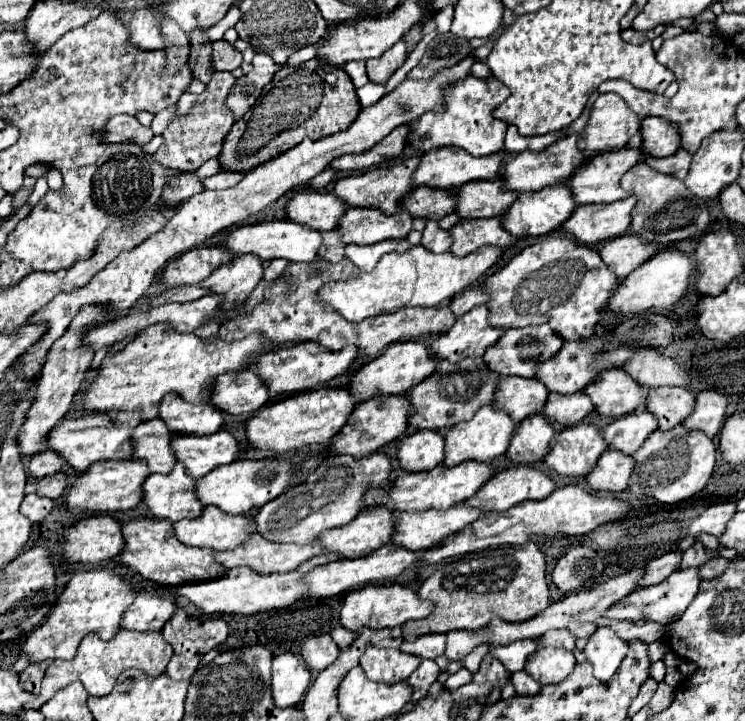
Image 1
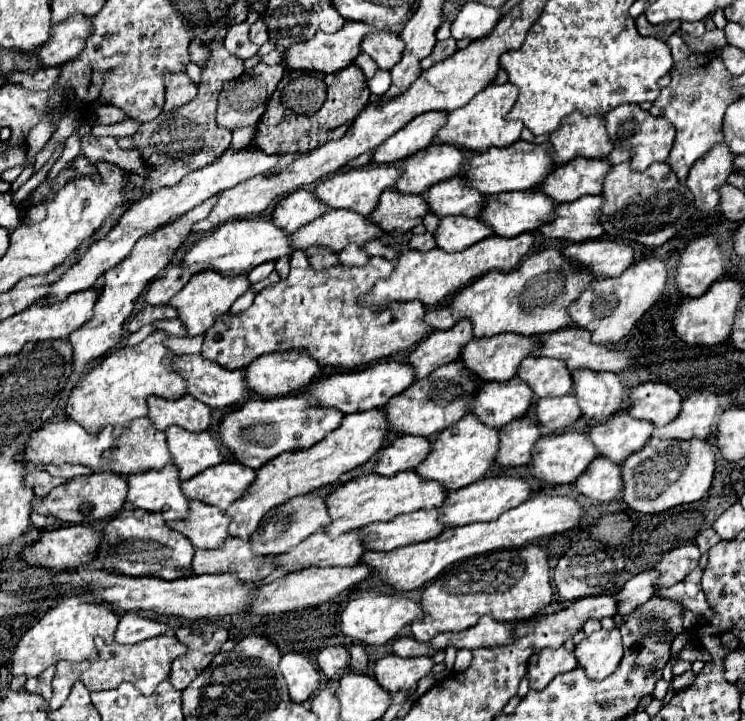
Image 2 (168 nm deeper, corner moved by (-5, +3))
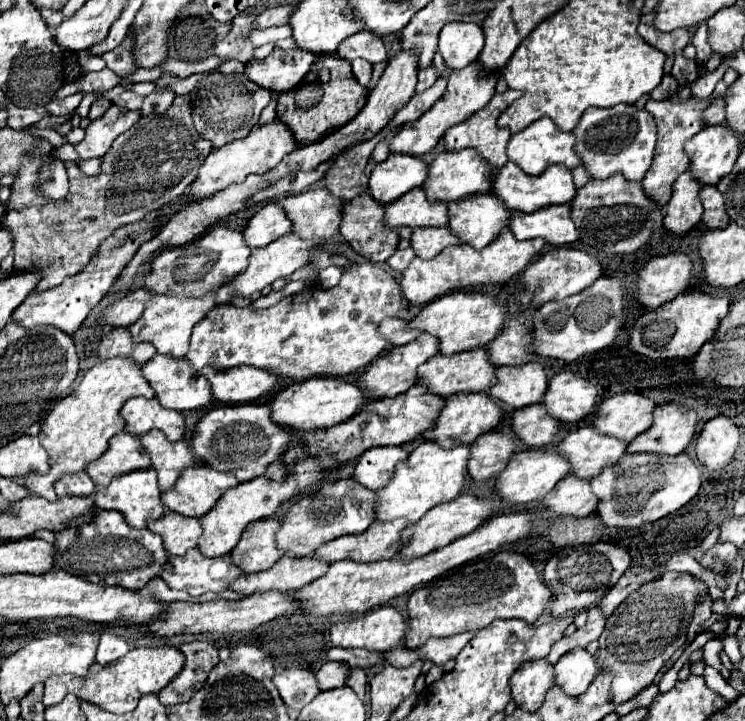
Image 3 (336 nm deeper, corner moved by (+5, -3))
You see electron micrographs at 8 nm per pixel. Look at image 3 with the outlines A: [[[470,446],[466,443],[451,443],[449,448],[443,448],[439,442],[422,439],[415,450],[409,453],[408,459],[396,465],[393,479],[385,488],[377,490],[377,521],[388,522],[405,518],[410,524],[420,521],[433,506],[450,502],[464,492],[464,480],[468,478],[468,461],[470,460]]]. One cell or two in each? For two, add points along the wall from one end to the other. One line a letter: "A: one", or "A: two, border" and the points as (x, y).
A: one

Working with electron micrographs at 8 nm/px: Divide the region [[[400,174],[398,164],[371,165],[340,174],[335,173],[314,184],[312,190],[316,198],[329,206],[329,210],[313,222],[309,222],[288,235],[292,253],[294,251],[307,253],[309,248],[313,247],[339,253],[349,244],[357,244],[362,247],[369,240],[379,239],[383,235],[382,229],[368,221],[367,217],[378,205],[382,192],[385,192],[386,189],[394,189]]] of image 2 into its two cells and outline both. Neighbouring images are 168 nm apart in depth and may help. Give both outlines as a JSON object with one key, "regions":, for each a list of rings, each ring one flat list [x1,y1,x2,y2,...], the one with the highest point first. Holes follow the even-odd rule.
{"regions":[[[371,165,360,169,351,169,349,172,333,174,323,181,314,184,312,190,316,198,329,209,343,208,358,213,359,216,368,217,386,189,394,189,396,180,400,177,401,170,395,165]],[[339,208,329,209,313,222,309,222,309,224,298,228,296,232,291,232,288,238,292,253,294,251,307,253,309,248,313,247,329,249,331,252,339,253,349,244,357,244,362,247,369,240,379,239,382,235,382,229,368,221,367,217,359,216,356,212]]]}

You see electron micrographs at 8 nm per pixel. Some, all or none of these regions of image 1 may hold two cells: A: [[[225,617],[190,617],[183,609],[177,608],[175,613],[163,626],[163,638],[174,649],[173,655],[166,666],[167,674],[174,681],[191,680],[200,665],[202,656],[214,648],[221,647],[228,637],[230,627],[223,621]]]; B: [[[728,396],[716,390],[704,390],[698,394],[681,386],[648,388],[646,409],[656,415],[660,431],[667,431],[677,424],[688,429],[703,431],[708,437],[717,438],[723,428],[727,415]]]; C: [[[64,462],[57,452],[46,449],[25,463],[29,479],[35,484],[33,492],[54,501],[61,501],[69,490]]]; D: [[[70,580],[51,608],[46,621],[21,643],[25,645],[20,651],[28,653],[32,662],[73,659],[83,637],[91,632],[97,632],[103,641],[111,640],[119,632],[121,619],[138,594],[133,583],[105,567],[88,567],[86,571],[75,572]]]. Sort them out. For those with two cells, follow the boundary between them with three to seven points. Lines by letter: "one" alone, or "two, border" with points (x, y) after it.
A: one
B: two, border (696, 394), (694, 408), (682, 423)
C: two, border (64, 471), (59, 470), (53, 474), (46, 474), (34, 481)
D: one

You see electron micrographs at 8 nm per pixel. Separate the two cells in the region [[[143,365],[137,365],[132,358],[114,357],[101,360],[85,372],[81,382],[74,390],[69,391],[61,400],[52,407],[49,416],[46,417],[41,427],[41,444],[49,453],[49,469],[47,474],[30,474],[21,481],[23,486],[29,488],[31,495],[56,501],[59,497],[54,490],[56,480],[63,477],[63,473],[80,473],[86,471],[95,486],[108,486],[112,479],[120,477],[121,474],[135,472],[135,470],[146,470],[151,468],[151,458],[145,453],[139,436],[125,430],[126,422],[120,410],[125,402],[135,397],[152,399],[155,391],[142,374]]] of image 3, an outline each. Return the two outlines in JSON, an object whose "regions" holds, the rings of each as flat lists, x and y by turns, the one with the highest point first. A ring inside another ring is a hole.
{"regions":[[[114,357,101,360,85,372,81,382,69,391,52,407,41,427,41,444,49,453,47,474,30,474,21,481,29,488,31,495,56,501,59,497,54,490,56,480,63,473,85,471,89,462,93,462,108,449,109,441,125,430,126,422,120,410,125,402,135,397,152,399,155,391,142,374,143,365,137,365,132,358]],[[127,430,113,436,100,458,89,462,85,471,95,486,108,486,121,474,151,468,151,458,145,453,139,436]]]}

